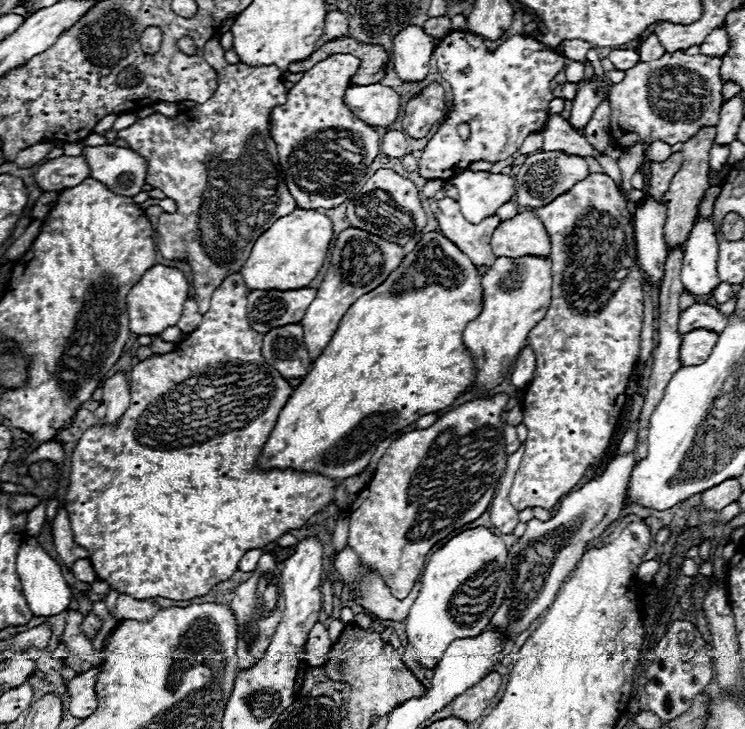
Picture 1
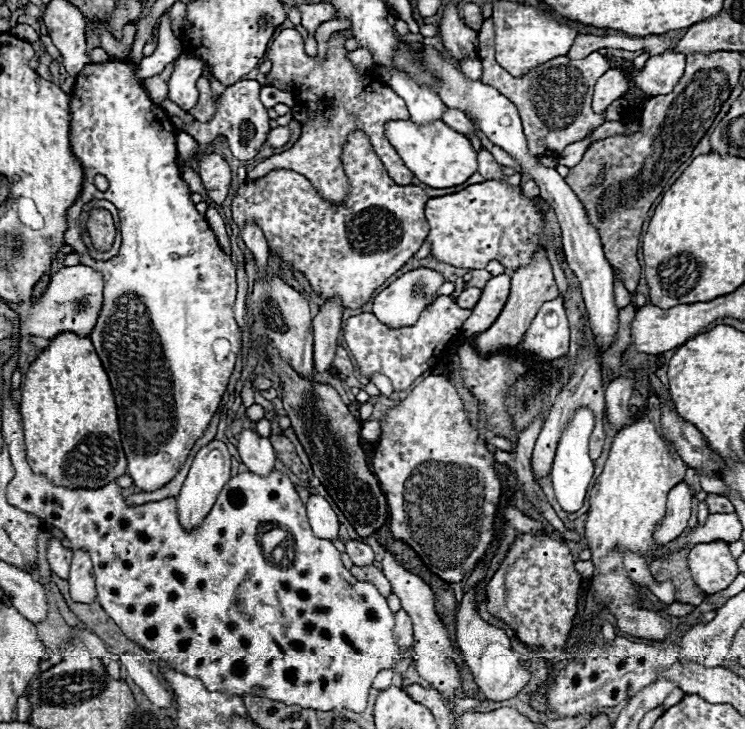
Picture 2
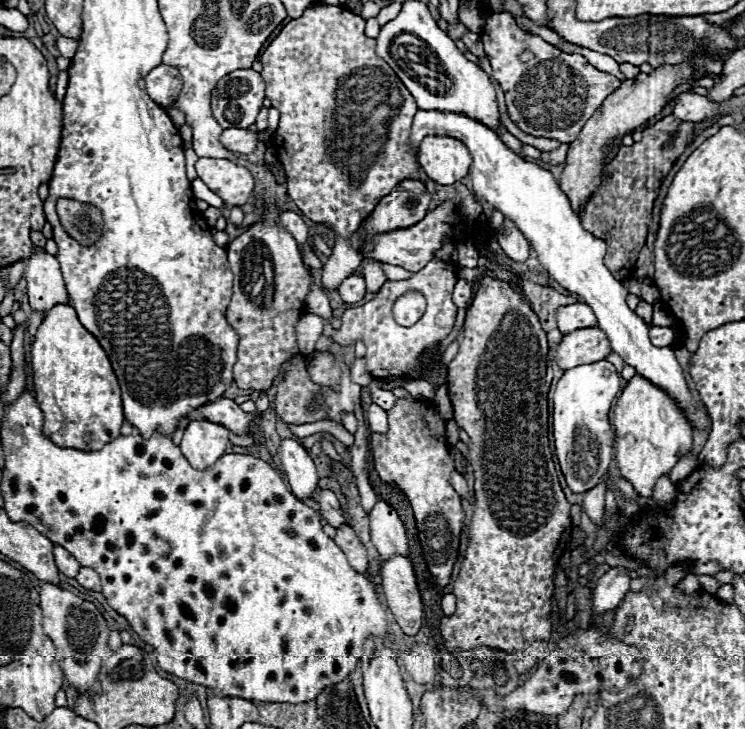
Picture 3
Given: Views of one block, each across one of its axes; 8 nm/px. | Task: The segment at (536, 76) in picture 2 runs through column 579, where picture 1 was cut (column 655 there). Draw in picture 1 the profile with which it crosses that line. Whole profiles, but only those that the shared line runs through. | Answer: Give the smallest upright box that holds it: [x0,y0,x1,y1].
[610,52,724,148]

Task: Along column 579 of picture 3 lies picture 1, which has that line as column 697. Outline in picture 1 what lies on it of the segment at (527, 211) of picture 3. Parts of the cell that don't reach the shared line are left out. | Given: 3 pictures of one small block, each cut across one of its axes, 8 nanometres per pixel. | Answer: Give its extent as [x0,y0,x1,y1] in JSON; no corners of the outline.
[682,216,718,296]

